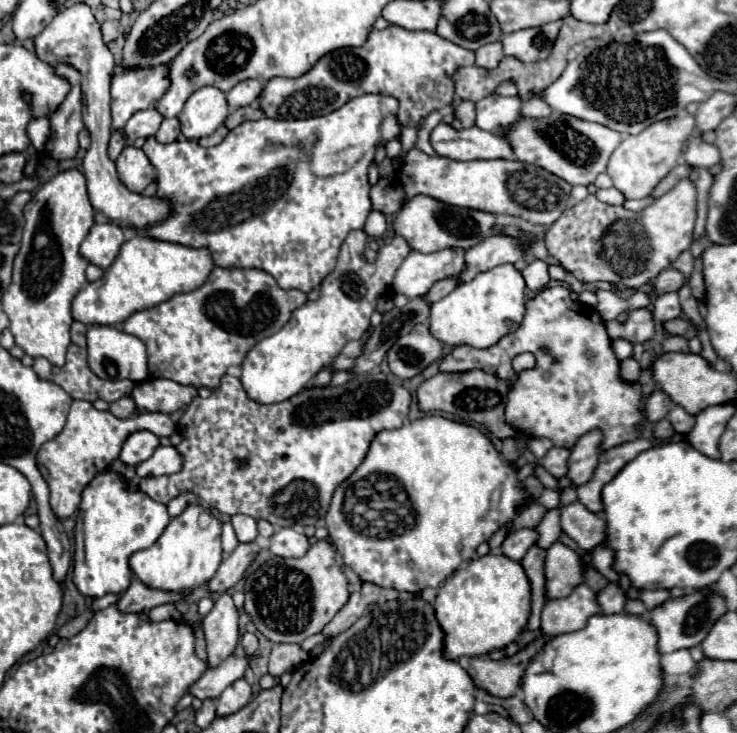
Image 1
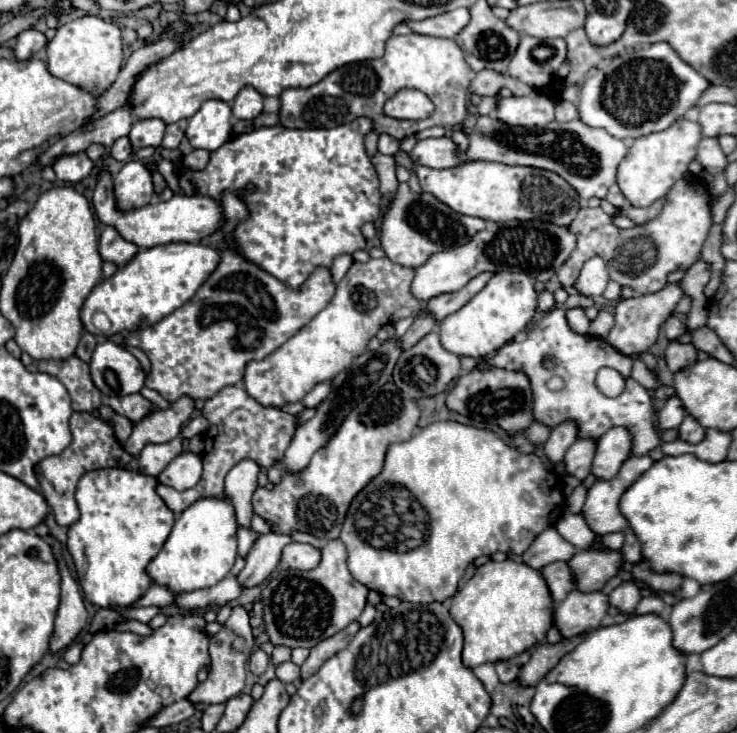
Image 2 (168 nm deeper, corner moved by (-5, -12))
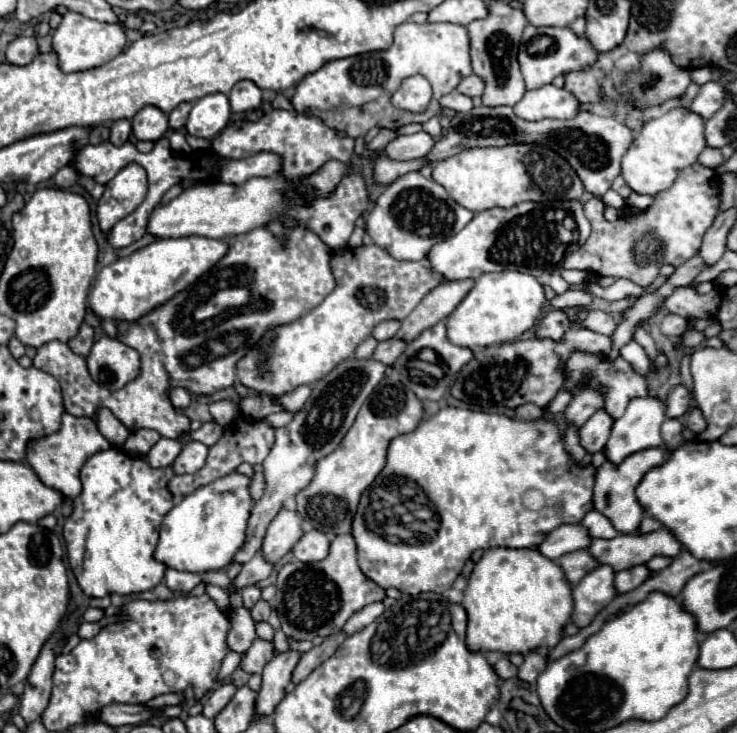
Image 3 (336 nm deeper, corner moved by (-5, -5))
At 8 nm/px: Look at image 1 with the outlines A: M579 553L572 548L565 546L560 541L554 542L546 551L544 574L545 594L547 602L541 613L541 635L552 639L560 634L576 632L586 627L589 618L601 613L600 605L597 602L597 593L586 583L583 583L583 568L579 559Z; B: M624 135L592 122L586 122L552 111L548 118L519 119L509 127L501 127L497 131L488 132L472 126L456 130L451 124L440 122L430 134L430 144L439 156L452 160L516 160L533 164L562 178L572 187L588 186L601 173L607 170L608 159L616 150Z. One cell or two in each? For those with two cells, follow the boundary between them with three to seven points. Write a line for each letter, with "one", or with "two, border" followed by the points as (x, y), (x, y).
A: two, border (582, 583), (578, 583), (564, 597), (547, 600)
B: two, border (496, 133), (504, 136), (511, 143), (515, 159)

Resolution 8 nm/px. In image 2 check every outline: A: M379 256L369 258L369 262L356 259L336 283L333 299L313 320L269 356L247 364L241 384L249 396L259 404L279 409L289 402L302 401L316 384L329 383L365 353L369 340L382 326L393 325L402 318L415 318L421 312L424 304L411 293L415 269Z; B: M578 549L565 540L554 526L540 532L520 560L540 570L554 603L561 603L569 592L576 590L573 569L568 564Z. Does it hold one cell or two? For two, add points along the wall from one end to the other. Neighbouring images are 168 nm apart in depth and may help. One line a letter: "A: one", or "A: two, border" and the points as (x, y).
A: one
B: two, border (567, 562), (564, 560), (553, 561), (547, 563), (540, 571)

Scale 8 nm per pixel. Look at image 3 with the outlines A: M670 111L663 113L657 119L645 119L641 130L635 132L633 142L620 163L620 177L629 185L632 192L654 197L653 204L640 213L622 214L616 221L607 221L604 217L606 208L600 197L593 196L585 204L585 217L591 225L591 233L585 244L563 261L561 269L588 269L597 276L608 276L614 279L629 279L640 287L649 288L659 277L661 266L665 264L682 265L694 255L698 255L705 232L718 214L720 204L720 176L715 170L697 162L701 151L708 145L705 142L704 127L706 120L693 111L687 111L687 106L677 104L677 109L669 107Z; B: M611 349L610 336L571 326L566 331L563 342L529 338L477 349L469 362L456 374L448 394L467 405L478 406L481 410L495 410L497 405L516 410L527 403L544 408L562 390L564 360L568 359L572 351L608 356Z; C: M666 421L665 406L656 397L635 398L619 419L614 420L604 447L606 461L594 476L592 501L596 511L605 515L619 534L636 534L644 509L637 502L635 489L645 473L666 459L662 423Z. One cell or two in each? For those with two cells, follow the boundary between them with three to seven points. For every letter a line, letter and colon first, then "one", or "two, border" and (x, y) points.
A: two, border (696, 162), (685, 166), (667, 188), (660, 190), (653, 196)
B: one
C: two, border (665, 450), (659, 447), (648, 446), (629, 454), (616, 464), (608, 460), (606, 461)

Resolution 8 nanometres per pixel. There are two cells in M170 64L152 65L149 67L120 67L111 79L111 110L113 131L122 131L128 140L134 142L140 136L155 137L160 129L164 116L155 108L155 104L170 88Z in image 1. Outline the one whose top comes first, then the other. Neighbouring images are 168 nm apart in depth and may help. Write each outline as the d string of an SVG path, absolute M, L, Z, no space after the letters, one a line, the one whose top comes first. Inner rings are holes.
M170 64L152 65L149 67L120 67L113 73L111 79L111 110L113 131L122 131L130 117L139 110L155 107L160 98L168 92L170 88Z
M155 107L139 110L123 126L122 132L132 142L139 140L140 136L155 137L162 121L164 121L164 116Z

